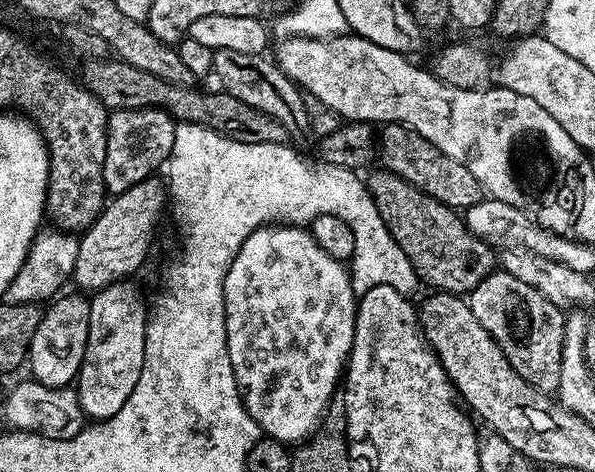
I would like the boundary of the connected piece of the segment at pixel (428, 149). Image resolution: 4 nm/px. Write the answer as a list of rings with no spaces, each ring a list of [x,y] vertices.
[[[388,124],[380,132],[380,160],[389,171],[401,176],[403,180],[426,192],[432,198],[436,198],[441,204],[446,204],[455,210],[471,208],[473,204],[479,204],[484,199],[482,187],[472,178],[472,174],[460,162],[448,158],[432,142],[420,138],[420,134],[403,128],[401,124]]]

